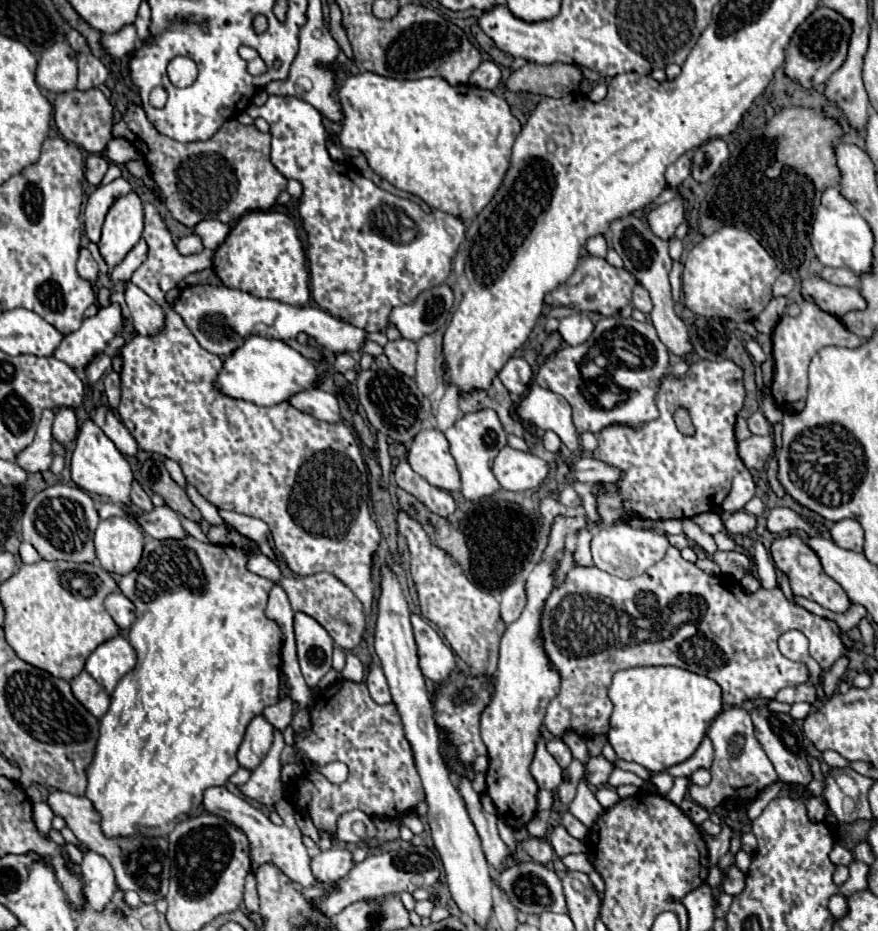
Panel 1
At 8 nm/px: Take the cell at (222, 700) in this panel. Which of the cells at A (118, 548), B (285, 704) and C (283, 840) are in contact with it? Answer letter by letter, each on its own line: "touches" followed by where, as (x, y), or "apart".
A: touches (138, 562)
B: touches (270, 705)
C: touches (206, 790)

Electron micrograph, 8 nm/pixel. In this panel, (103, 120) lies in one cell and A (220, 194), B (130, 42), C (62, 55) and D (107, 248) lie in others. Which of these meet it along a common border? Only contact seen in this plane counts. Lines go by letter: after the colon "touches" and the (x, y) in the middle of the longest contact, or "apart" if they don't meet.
A: touches (112, 128)
B: apart
C: touches (67, 90)
D: apart

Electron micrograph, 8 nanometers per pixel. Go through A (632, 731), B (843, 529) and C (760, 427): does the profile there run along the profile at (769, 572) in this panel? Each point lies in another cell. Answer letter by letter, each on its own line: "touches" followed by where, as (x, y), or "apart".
A: apart
B: apart
C: apart

